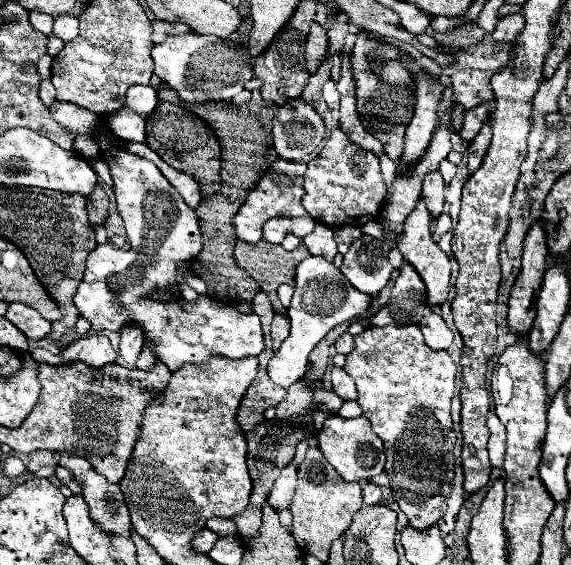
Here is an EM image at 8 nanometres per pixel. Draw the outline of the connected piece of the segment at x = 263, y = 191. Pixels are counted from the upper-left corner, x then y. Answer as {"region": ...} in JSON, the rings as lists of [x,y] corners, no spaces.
{"region":[[[277,160],[271,164],[267,174],[249,192],[245,204],[233,216],[233,228],[235,228],[237,240],[257,244],[257,240],[261,240],[261,228],[269,218],[299,218],[299,216],[307,214],[301,204],[305,170],[307,170],[305,164],[297,164],[297,162],[289,162],[289,160]]]}

